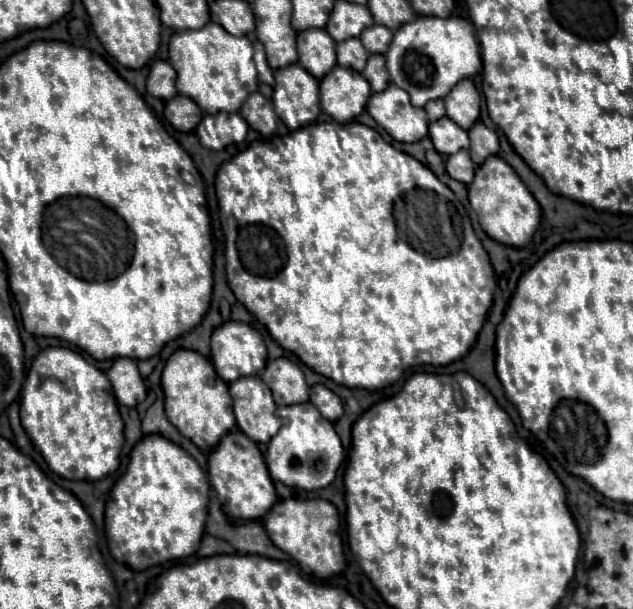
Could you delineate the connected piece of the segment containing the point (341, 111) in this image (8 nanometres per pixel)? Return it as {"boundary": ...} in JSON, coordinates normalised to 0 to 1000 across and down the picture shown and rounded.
{"boundary":[[[531,107],[506,133],[506,172],[531,202],[559,199],[585,163],[588,149],[581,133],[559,113],[543,113]]]}

